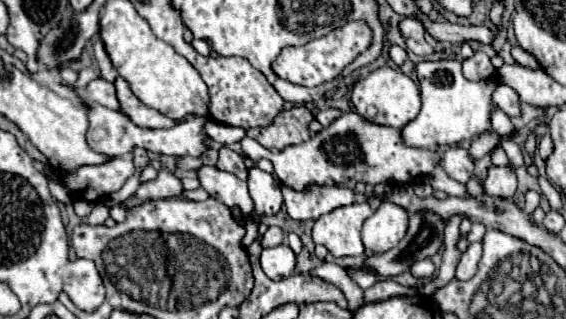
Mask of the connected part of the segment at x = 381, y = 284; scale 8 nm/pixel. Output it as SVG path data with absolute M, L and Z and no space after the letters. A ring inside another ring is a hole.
M391 279L387 281L377 281L371 289L365 291L365 303L369 301L383 301L383 299L389 299L389 297L395 297L395 295L415 295L417 289L411 289L411 287L403 287Z

